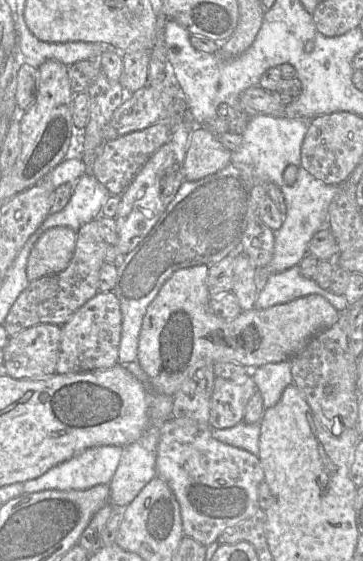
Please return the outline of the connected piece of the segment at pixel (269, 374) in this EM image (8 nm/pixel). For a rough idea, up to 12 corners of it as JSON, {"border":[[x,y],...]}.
{"border":[[285,360],[249,370],[265,410],[293,383]]}

